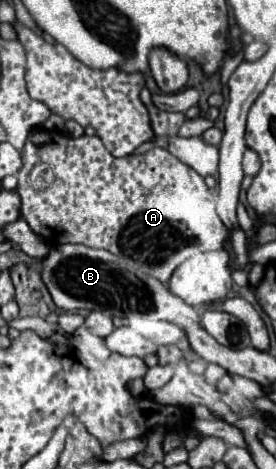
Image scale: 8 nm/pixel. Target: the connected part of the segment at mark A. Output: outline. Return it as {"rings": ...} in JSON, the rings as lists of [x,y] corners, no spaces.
{"rings":[[[39,128],[29,134],[21,156],[23,166],[17,172],[21,214],[31,230],[49,246],[71,242],[89,248],[103,248],[115,256],[129,258],[141,272],[167,284],[175,268],[189,254],[221,250],[229,238],[229,230],[217,216],[215,196],[207,188],[203,176],[165,148],[151,148],[145,154],[115,158],[97,136],[83,134],[71,138],[67,134],[51,134]]]}

